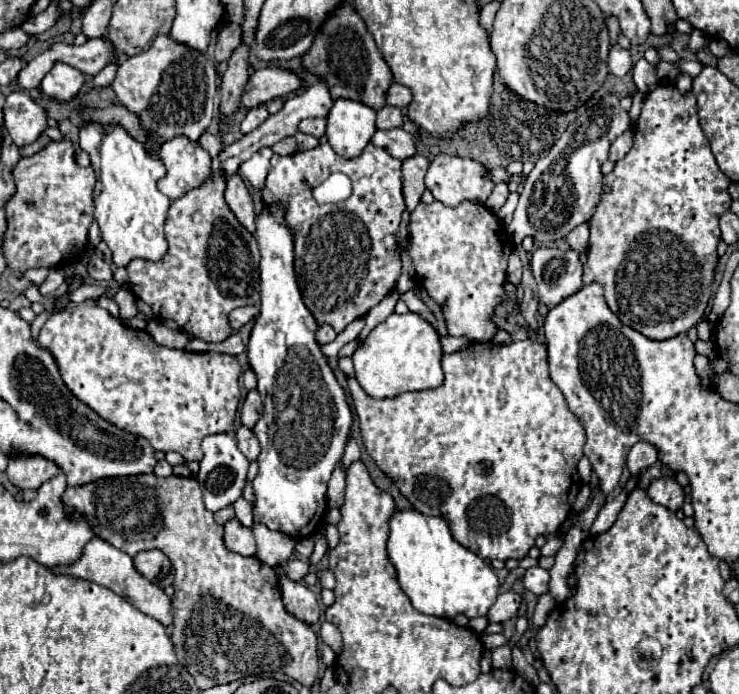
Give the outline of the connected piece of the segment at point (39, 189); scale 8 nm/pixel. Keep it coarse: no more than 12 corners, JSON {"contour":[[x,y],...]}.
{"contour":[[70,140],[14,168],[4,256],[30,268],[80,262],[94,170]]}

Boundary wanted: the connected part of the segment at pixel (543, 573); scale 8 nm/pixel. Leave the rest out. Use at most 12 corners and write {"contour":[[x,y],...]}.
{"contour":[[540,566],[528,568],[524,588],[536,596],[548,592],[550,574]]}

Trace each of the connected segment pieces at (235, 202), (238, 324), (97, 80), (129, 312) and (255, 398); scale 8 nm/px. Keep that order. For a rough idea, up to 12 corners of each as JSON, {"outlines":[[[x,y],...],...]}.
{"outlines":[[[226,180],[224,198],[240,224],[254,234],[254,202],[244,180]],[[254,306],[234,308],[228,314],[232,330],[250,322],[258,308]],[[118,61],[109,63],[94,77],[96,87],[110,85],[115,78]],[[122,286],[114,300],[120,306],[120,320],[138,314],[132,292]],[[250,390],[240,420],[254,428],[260,418],[262,398],[258,390]]]}

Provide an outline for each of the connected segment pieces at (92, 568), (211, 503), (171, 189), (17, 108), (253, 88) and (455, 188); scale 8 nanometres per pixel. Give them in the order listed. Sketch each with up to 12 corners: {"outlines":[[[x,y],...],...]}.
{"outlines":[[[92,538],[50,572],[96,582],[164,626],[172,600],[126,552]],[[234,434],[202,440],[198,482],[210,512],[234,504],[248,460]],[[186,136],[164,142],[166,176],[156,186],[170,200],[198,188],[210,154]],[[12,92],[4,106],[16,146],[44,134],[48,114],[28,94]],[[276,66],[252,72],[240,110],[282,98],[302,86]],[[436,156],[426,188],[446,206],[484,204],[494,184],[486,166]]]}

